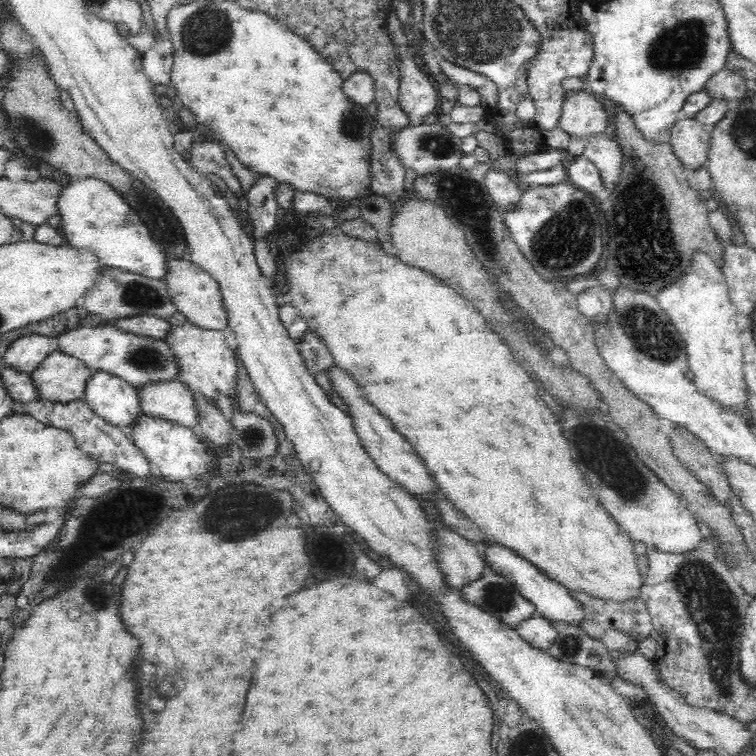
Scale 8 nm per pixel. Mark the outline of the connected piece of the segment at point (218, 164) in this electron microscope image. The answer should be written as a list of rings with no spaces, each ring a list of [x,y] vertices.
[[[207,139],[196,141],[189,150],[189,163],[202,175],[217,175],[229,184],[231,189],[239,191],[239,183],[233,174],[222,146]]]

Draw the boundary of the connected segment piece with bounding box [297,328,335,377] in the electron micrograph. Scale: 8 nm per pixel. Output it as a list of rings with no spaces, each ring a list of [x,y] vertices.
[[[310,328],[304,332],[302,342],[298,342],[297,346],[312,375],[330,376],[330,370],[335,368],[334,357]]]

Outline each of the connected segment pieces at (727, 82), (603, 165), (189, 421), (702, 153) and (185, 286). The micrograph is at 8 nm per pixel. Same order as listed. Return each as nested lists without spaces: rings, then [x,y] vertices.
[[[725,68],[717,72],[706,83],[705,89],[712,99],[718,101],[741,101],[745,100],[745,78]]]
[[[605,133],[589,136],[585,140],[582,154],[600,170],[606,188],[612,190],[623,171],[622,145],[618,144],[616,138]]]
[[[182,381],[148,384],[141,394],[142,412],[148,418],[157,418],[177,423],[180,427],[197,430],[199,412],[195,394]]]
[[[678,117],[668,135],[675,155],[688,173],[693,173],[708,165],[711,129],[695,118]]]
[[[168,257],[168,276],[165,281],[170,298],[178,312],[188,317],[188,320],[198,328],[224,332],[230,328],[228,309],[224,305],[224,297],[218,281],[208,274],[200,265],[188,259],[176,260]]]

